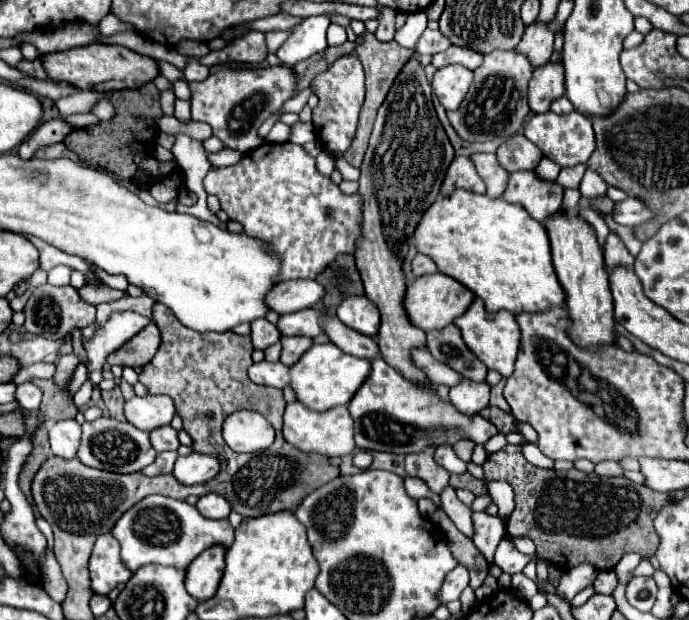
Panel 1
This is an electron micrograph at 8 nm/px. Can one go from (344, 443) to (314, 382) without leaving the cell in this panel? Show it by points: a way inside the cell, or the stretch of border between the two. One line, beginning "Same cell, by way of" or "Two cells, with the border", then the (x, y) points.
Two cells, with the border (296, 400), (301, 401), (306, 407), (314, 411), (321, 412), (333, 409), (334, 407), (347, 406)

